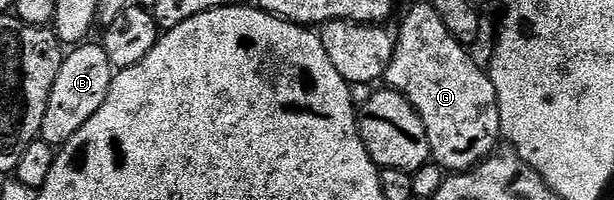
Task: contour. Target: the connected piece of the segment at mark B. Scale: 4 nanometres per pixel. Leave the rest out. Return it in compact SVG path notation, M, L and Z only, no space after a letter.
M83 43L71 48L62 58L60 75L56 75L56 83L52 83L52 95L48 99L48 111L44 111L41 140L55 147L66 144L100 107L104 107L104 99L108 99L110 84L114 82L116 72L110 64L105 48L101 44Z

